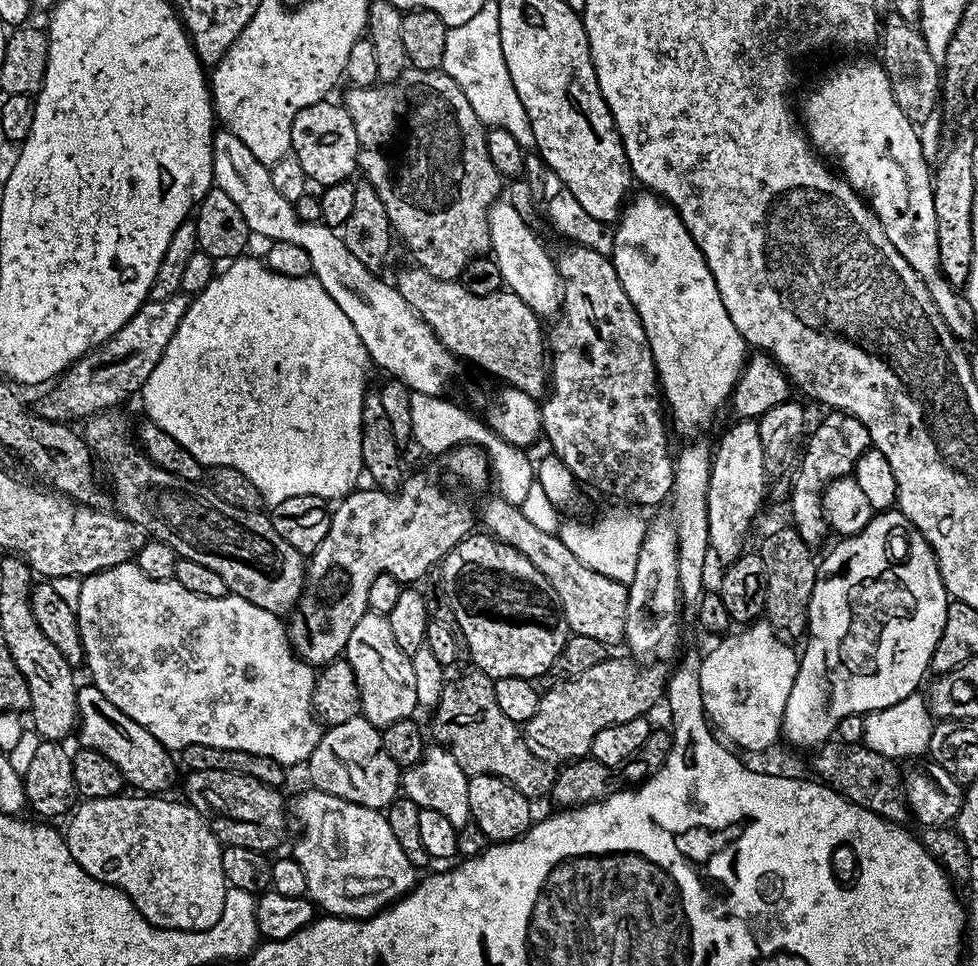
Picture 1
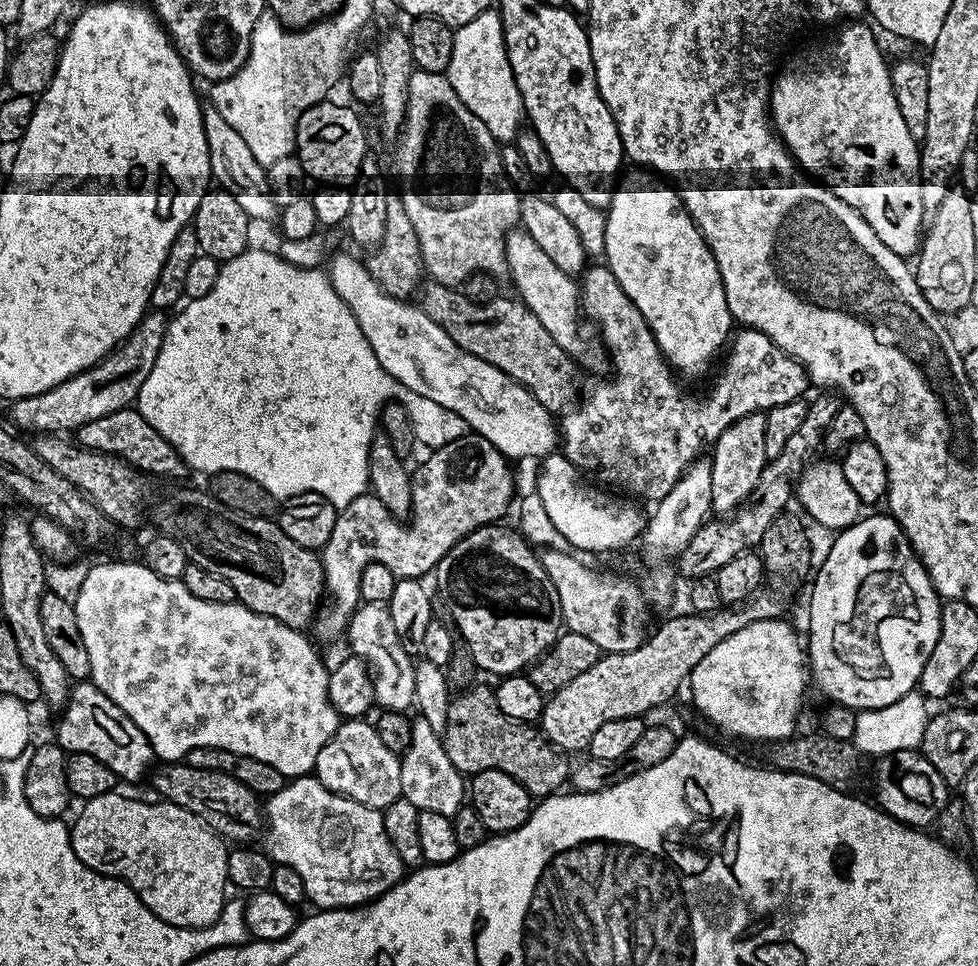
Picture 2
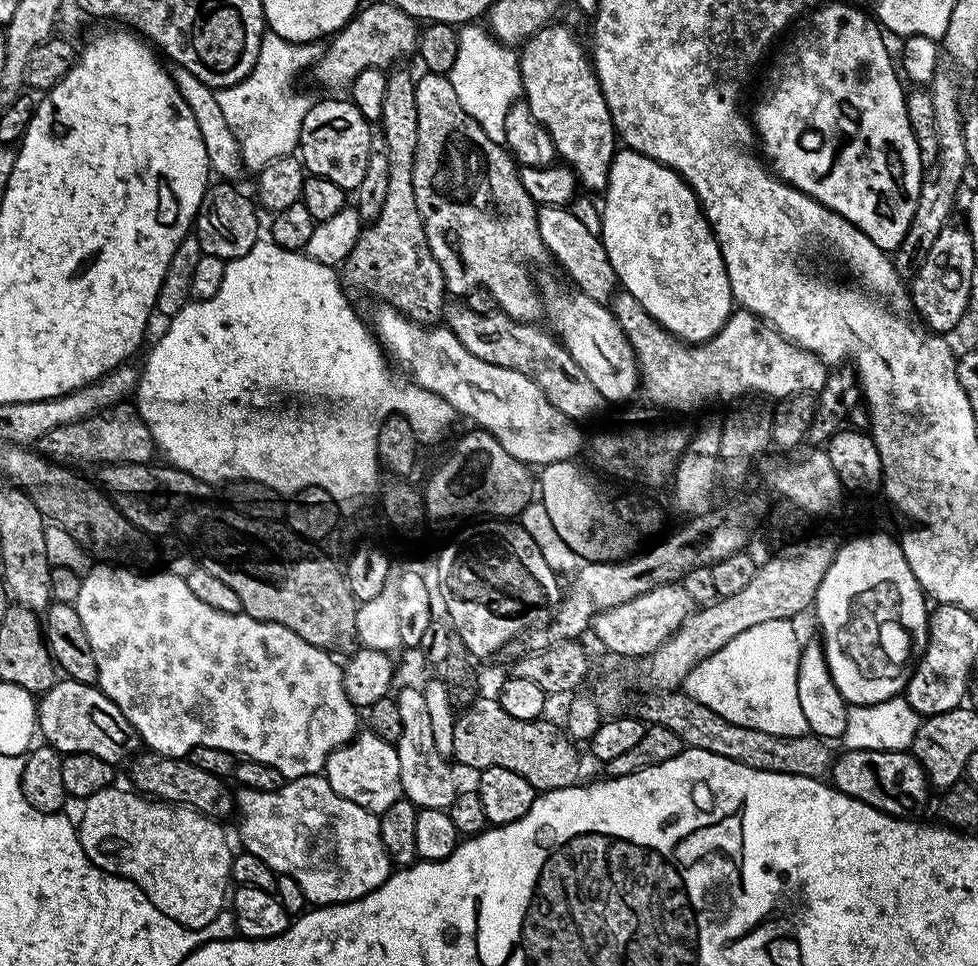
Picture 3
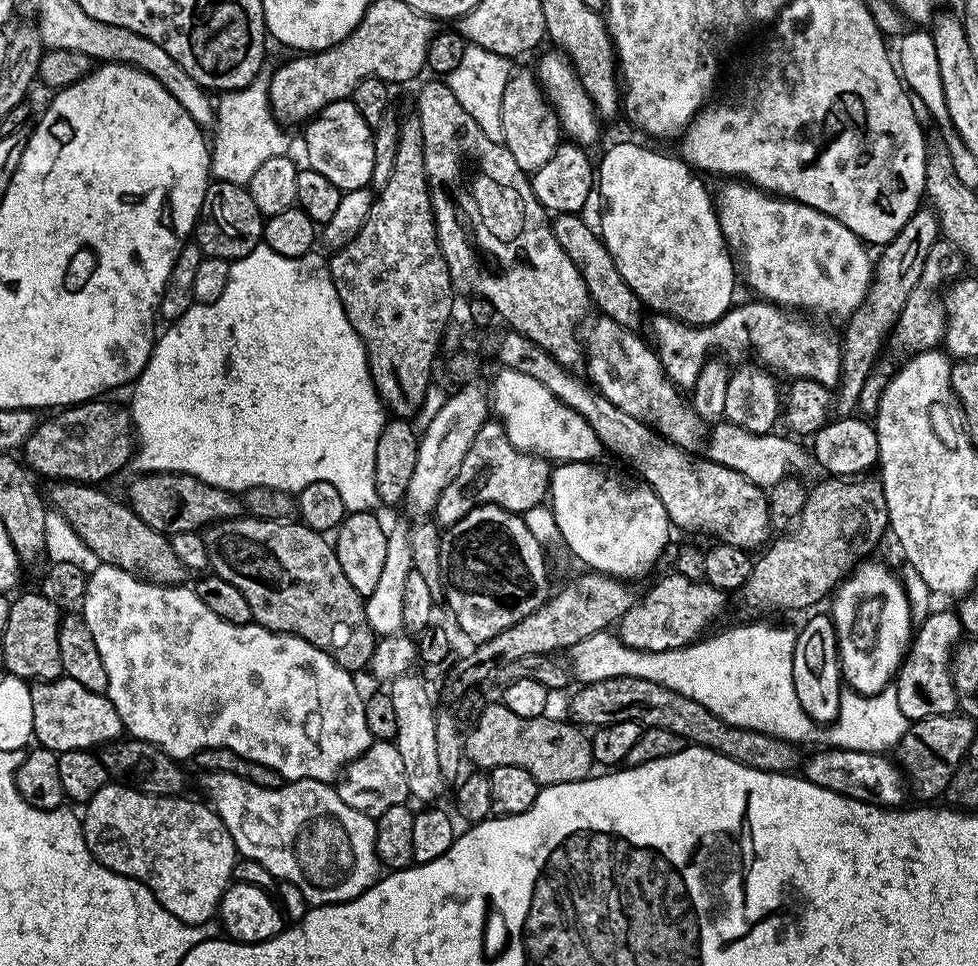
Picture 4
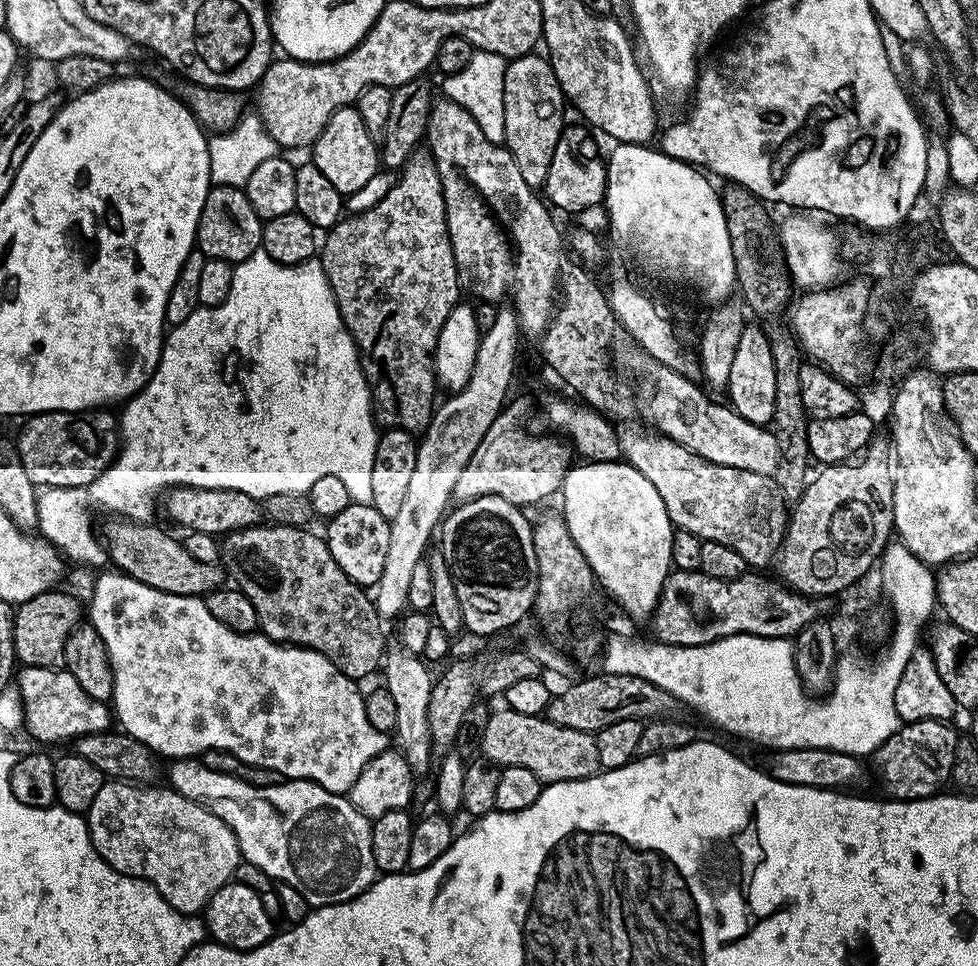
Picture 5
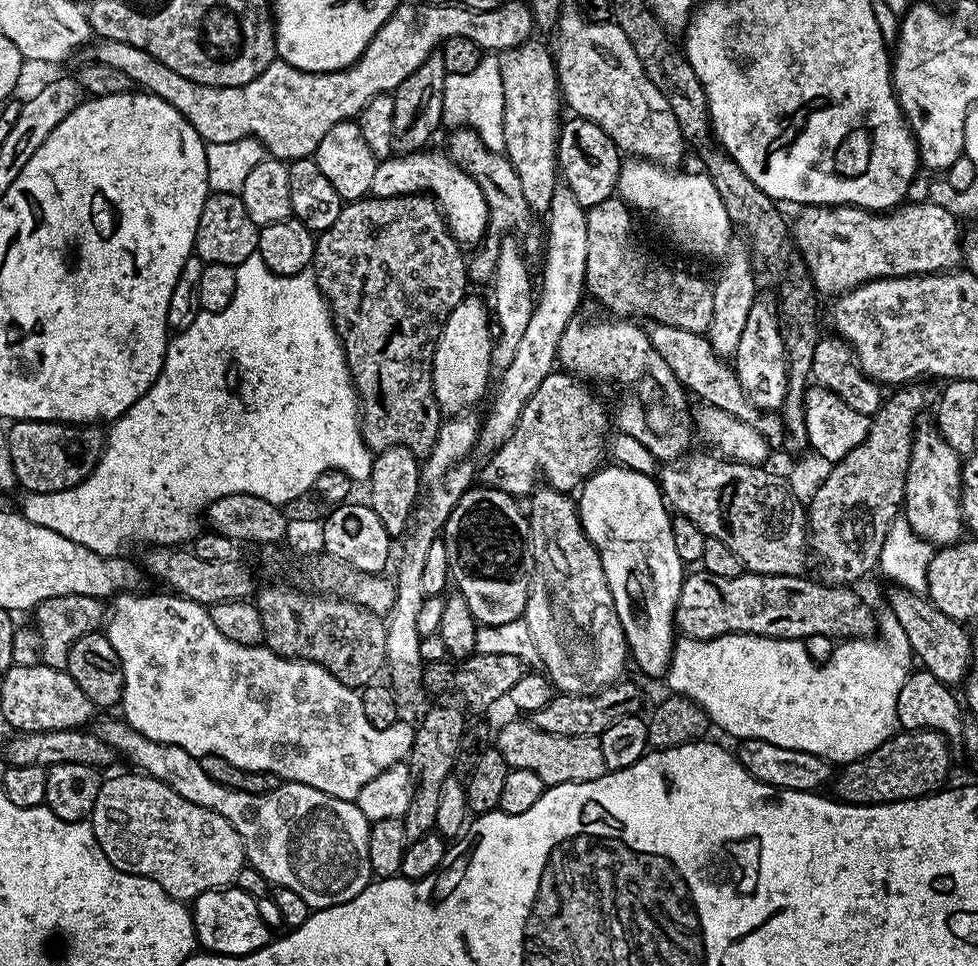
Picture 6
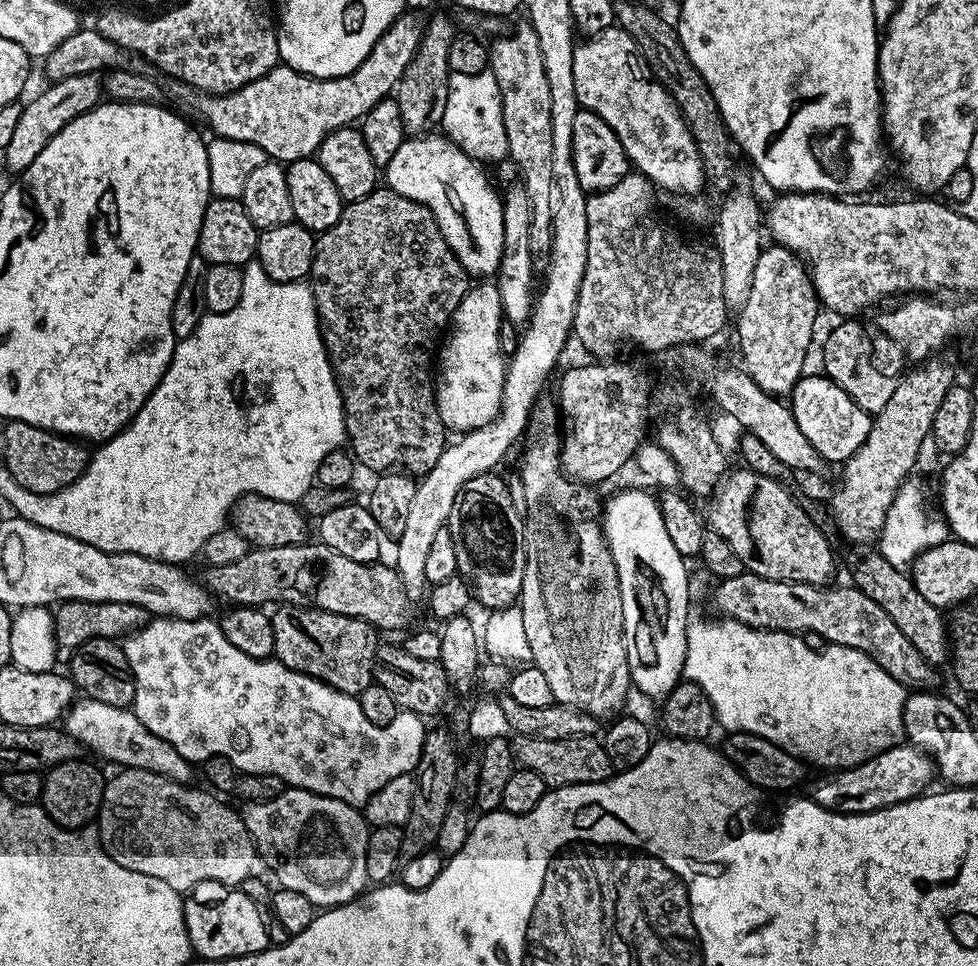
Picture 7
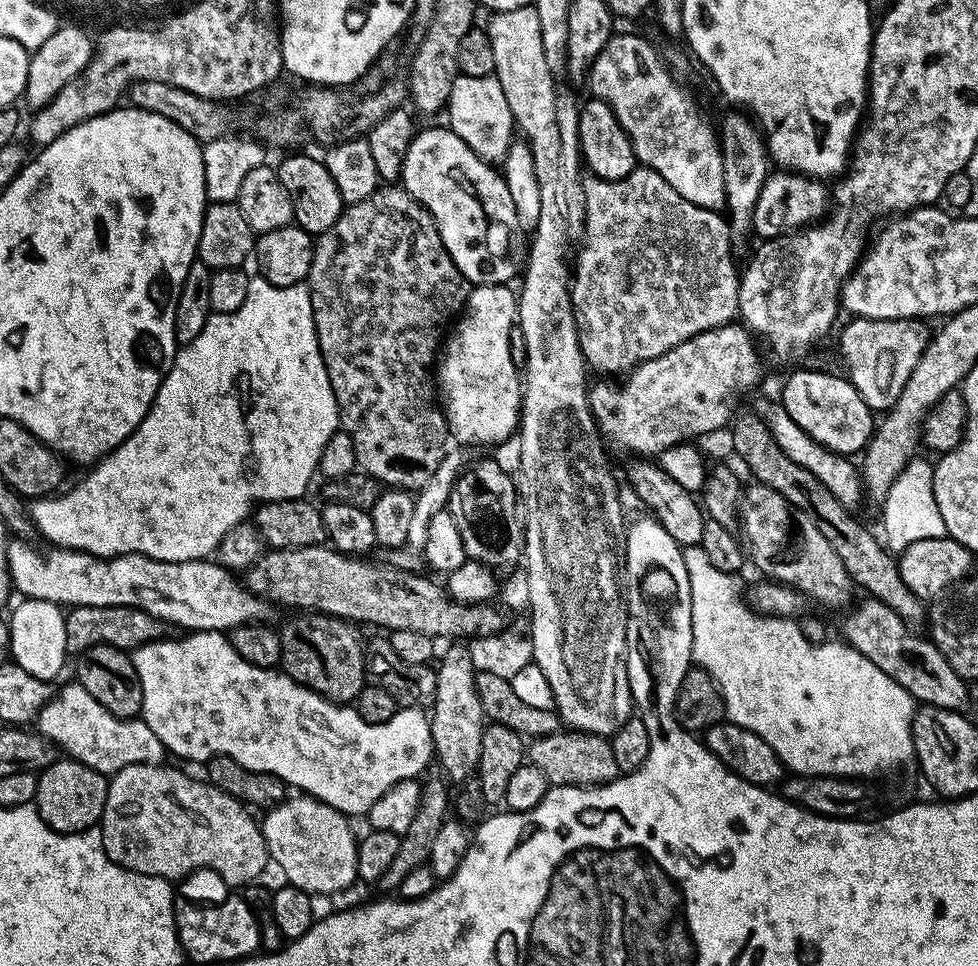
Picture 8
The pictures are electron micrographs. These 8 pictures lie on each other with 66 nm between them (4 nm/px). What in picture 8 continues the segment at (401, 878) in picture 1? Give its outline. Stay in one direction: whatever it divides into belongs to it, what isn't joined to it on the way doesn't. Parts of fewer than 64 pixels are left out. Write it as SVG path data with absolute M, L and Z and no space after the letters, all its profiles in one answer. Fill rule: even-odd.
M69 682L61 692L59 689L44 705L34 721L34 728L44 739L56 745L65 757L105 774L121 772L126 766L162 764L166 760L164 743L150 726L146 726L143 718L123 720L110 714L86 694L81 684L75 682ZM296 794L296 797L286 798L276 808L269 808L263 813L262 816L262 831L264 833L264 841L268 847L268 854L273 865L277 864L278 867L284 871L284 876L289 885L293 888L300 888L302 891L311 894L313 897L319 898L319 896L332 896L335 892L344 892L352 883L357 883L358 877L356 874L356 867L358 866L358 850L356 845L358 843L358 832L352 829L353 821L349 817L345 816L343 812L334 810L334 806L329 804L323 804L321 800L316 800L312 796L307 794Z

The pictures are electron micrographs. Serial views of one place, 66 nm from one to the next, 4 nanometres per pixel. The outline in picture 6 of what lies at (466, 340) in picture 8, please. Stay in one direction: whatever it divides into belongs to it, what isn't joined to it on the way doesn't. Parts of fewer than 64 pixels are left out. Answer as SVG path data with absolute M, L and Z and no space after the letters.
M465 295L464 300L450 310L450 318L446 318L432 352L432 389L445 417L475 409L472 407L487 394L488 379L492 376L494 328L490 323L490 308L472 295Z

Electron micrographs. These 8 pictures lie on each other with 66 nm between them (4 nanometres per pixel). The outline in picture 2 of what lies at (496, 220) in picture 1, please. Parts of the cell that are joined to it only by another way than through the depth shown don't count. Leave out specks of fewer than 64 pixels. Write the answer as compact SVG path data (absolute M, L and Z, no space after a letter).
M526 231L509 232L504 240L504 253L508 263L508 276L516 287L515 295L532 311L534 318L546 326L550 338L554 338L554 342L558 342L558 346L562 346L562 350L566 350L583 369L586 367L592 372L600 372L596 374L607 373L610 368L607 348L595 335L588 336L587 323L580 324L582 309L577 281L563 273L550 260L547 250L540 249Z

